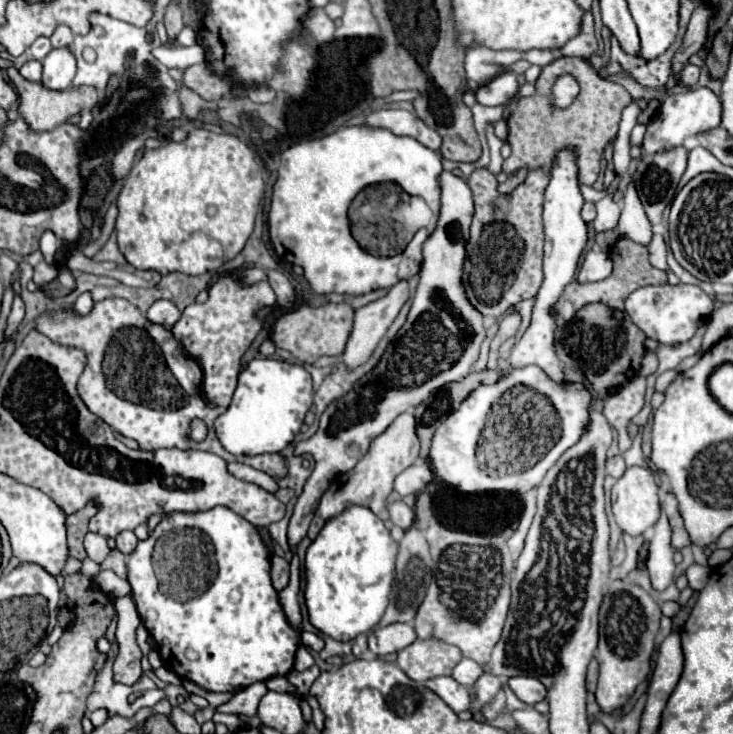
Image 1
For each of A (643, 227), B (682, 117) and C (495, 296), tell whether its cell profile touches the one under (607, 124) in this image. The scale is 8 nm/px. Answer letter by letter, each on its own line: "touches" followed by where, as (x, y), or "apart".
A: apart
B: apart
C: touches (519, 182)

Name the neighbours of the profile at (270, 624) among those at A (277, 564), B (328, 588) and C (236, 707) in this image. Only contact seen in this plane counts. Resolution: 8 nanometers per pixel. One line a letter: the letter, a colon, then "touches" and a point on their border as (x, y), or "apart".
A: touches (270, 575)
B: apart
C: touches (254, 682)

